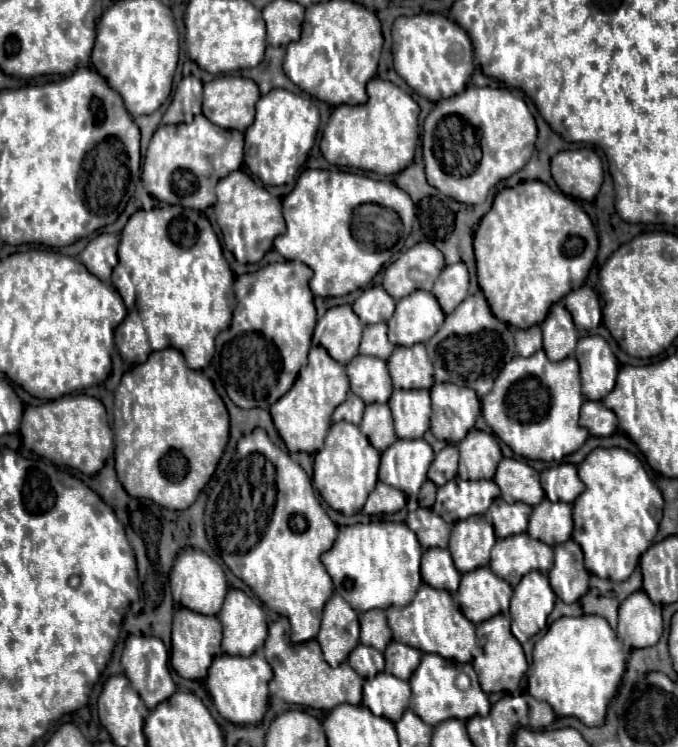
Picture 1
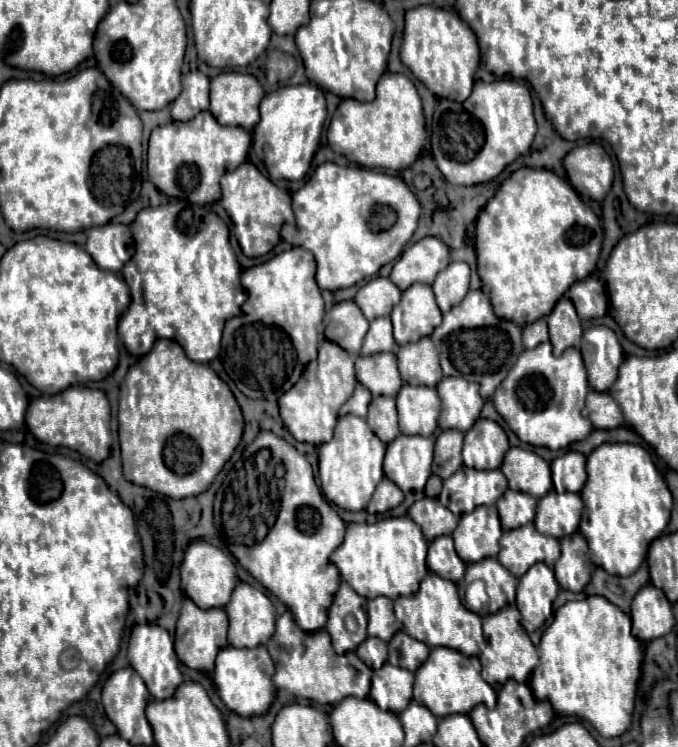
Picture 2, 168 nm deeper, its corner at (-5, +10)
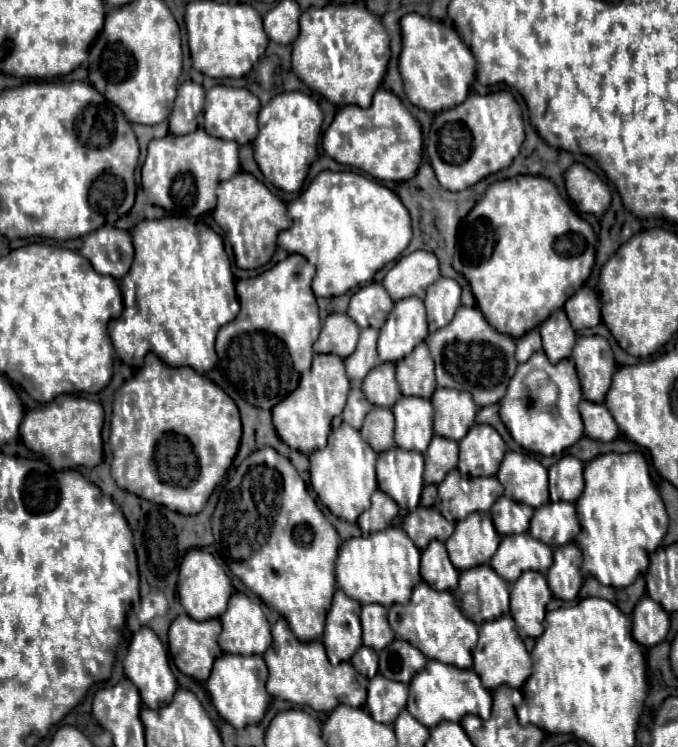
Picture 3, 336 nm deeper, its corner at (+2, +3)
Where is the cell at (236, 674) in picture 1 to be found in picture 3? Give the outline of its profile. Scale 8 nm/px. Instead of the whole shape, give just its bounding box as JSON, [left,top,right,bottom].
[206,655,270,729]

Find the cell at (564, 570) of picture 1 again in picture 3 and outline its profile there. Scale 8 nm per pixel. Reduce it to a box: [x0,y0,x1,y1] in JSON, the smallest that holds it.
[548,543,582,601]

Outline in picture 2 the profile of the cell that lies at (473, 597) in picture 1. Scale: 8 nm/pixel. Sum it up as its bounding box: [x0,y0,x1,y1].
[463,558,517,614]

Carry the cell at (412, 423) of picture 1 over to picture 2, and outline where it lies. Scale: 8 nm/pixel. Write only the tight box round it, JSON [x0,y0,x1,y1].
[397,384,439,436]

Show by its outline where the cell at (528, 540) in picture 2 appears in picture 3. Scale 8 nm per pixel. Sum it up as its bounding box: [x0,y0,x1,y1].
[490,533,552,583]

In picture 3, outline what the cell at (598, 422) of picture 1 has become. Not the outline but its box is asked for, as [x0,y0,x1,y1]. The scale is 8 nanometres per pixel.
[580,401,618,441]

